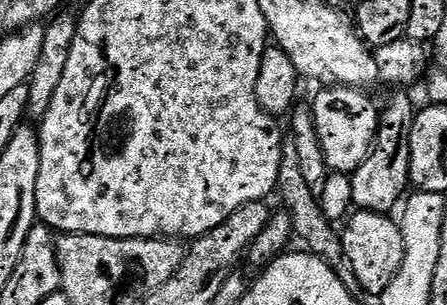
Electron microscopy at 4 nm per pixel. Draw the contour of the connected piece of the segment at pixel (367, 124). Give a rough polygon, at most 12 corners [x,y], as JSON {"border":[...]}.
{"border":[[326,86],[311,102],[333,173],[373,150],[379,107],[356,87]]}

